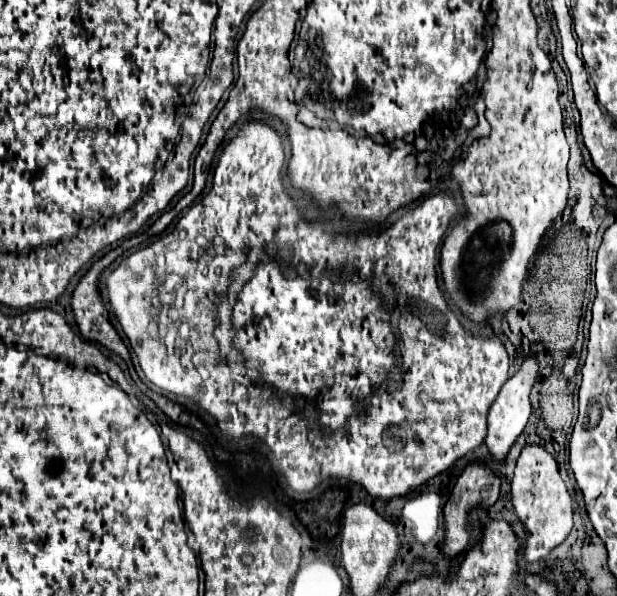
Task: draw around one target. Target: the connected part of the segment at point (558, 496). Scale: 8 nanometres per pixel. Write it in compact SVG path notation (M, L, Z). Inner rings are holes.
M531 444L521 450L511 482L511 502L527 532L527 562L537 562L545 558L555 546L559 546L567 538L573 528L573 498L567 492L563 478L559 476L555 458L543 446Z

